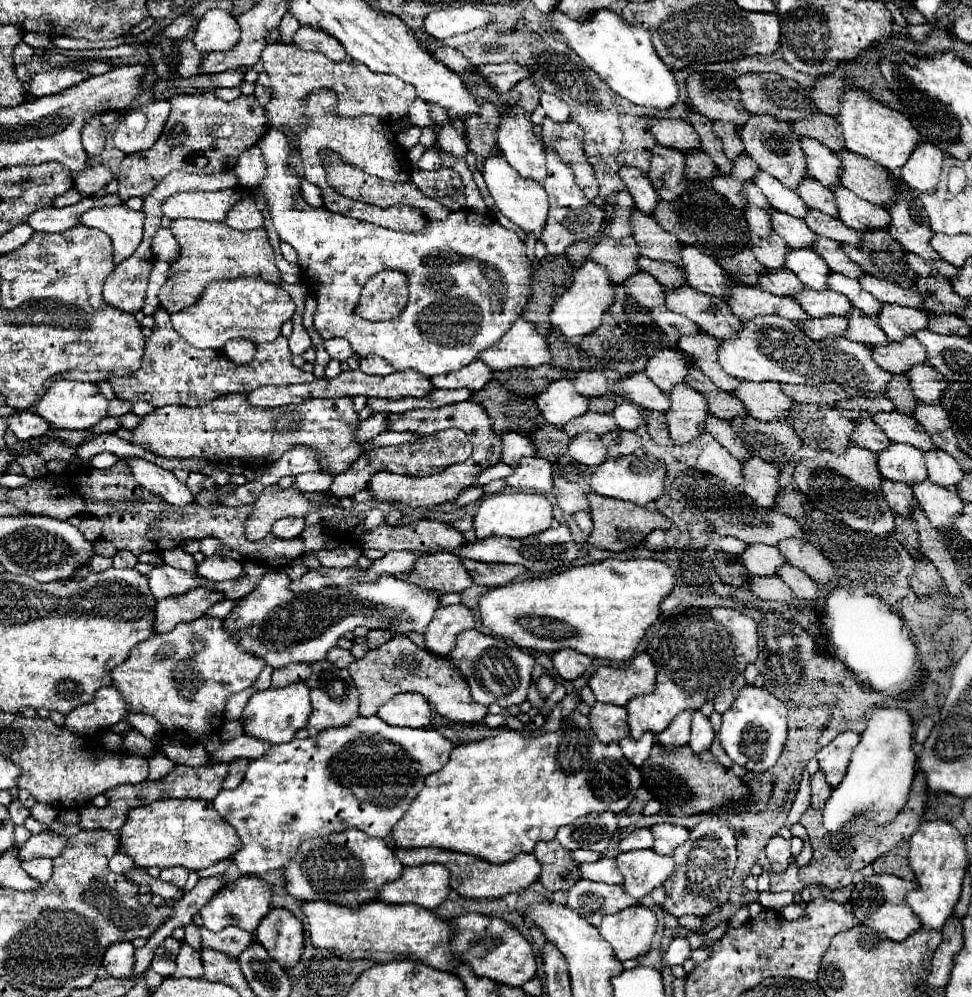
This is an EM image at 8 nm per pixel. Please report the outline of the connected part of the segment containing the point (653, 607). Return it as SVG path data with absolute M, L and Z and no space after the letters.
M602 560L576 566L562 574L534 580L514 580L502 588L492 588L480 598L480 616L494 634L512 640L518 648L536 652L558 652L572 648L590 658L626 662L636 652L646 630L660 618L660 604L676 584L674 572L660 560Z

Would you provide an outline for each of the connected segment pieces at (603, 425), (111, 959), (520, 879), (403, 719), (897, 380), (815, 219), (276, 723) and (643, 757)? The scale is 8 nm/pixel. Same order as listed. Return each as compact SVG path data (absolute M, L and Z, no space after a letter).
M588 412L588 414L582 414L580 418L574 418L568 426L564 426L564 430L566 430L570 436L586 434L586 432L592 432L592 434L602 436L602 434L608 434L608 432L618 430L618 426L616 426L616 420L614 420L610 414Z
M130 942L112 944L106 950L102 964L104 964L108 976L128 980L132 976L132 966L134 966L134 946Z
M394 848L398 860L404 866L420 866L420 864L442 864L450 870L450 888L464 898L504 898L508 894L520 892L530 884L538 882L540 878L540 862L534 854L518 854L518 858L506 864L490 864L486 860L458 854L458 852L444 852L436 848L418 848L418 850L398 850Z
M400 694L380 706L378 716L392 726L426 728L430 724L430 704L420 694Z
M894 376L894 380L890 382L890 388L888 388L886 396L894 402L894 406L896 406L898 412L908 414L908 416L914 414L914 408L918 404L918 400L914 398L912 388L910 388L910 384L908 384L908 380L904 376Z
M810 210L806 216L806 224L812 232L816 232L818 236L836 240L840 244L850 244L850 246L860 246L860 234L848 226L844 226L844 222L840 222L838 218L830 218L822 212Z
M296 682L286 688L270 688L264 692L254 692L254 696L248 700L242 712L244 734L256 740L266 740L270 744L284 744L292 740L300 728L306 728L310 712L312 712L310 690L306 682Z
M646 734L644 738L640 740L634 740L634 738L624 738L620 742L620 748L622 748L622 754L626 758L630 758L632 764L636 766L644 766L644 762L648 760L648 754L650 754L650 748L654 744L654 736L652 734Z

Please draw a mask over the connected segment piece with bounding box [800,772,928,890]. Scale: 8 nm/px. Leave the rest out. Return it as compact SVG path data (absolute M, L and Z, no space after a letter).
M822 772L812 776L812 800L810 800L808 812L802 814L800 824L810 834L814 858L812 858L812 862L808 866L800 868L800 880L802 880L804 886L822 884L822 886L826 886L830 890L836 890L836 888L850 886L856 870L872 864L878 856L888 854L888 850L892 850L896 844L910 840L910 836L922 824L922 814L924 814L924 804L926 804L926 798L928 798L928 790L926 790L926 782L924 782L924 774L916 774L912 790L910 790L910 798L908 798L904 810L896 816L896 820L892 824L876 830L876 828L870 828L868 824L864 824L862 820L856 818L856 822L848 826L848 834L840 834L836 838L832 838L822 826L822 808L824 808L824 804L828 800L830 792L832 792L832 788L826 784Z

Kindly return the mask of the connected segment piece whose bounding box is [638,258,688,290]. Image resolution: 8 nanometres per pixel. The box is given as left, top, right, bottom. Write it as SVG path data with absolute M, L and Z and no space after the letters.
M638 258L638 264L644 272L652 274L662 286L666 286L668 290L676 290L680 286L686 286L686 278L684 278L684 270L670 264L670 262L660 262L660 260L650 260L650 258Z

